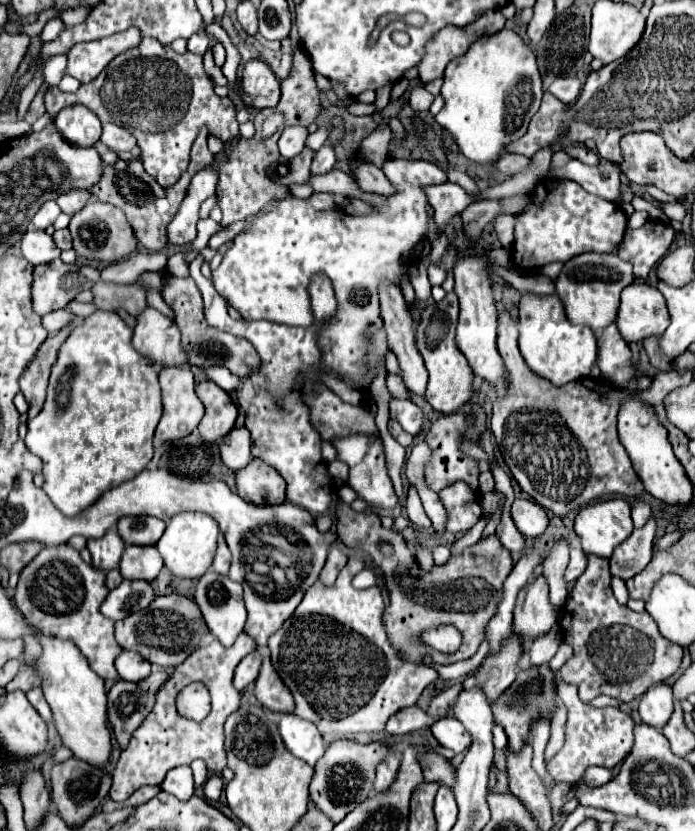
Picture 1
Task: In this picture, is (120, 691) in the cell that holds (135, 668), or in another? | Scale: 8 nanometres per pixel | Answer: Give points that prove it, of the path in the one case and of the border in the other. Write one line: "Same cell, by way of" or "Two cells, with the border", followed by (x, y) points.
Two cells, with the border (119, 678), (129, 682), (138, 682), (143, 680), (143, 678), (147, 678), (154, 669)

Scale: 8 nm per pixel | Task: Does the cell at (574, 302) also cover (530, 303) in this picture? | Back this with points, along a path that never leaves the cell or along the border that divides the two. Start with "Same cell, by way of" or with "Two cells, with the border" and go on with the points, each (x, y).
Two cells, with the border (556, 294), (559, 295), (563, 303), (569, 322), (589, 327), (597, 336)

